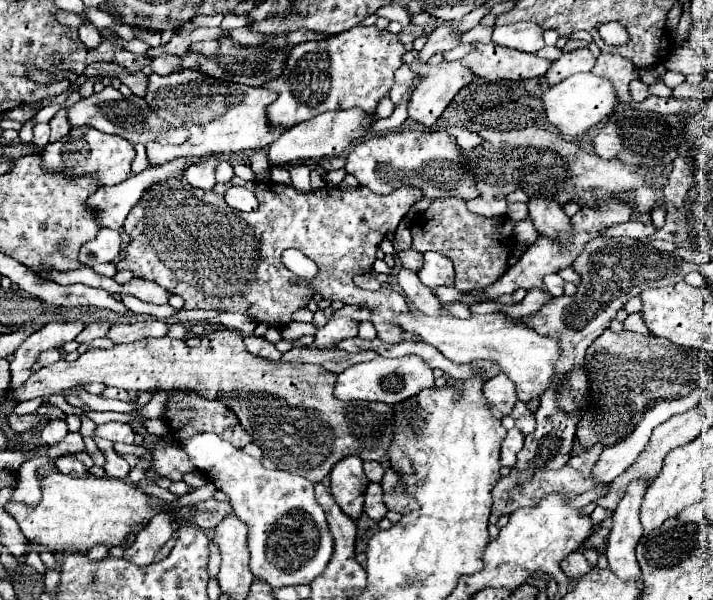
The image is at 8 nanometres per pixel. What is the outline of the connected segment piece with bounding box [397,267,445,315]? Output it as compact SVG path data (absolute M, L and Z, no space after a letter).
M401 267L401 271L397 273L397 283L401 285L401 289L405 291L405 297L423 313L427 315L435 315L435 313L445 313L443 307L439 305L437 297L431 293L429 287L425 287L417 273L411 271L411 269L405 269Z

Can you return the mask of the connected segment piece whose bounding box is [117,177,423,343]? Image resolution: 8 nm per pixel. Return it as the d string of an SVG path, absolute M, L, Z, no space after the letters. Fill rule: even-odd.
M177 177L147 189L143 201L139 201L135 209L131 209L123 223L123 229L127 233L133 233L133 241L127 245L127 259L117 263L117 271L131 271L133 277L155 281L169 293L181 295L185 301L183 309L215 309L219 313L243 313L255 319L257 323L265 323L269 327L279 329L289 325L299 309L307 307L313 293L319 293L331 302L341 299L347 305L367 307L371 311L371 323L377 329L377 337L385 343L417 341L417 337L411 337L411 333L403 333L401 329L395 329L395 325L391 325L395 309L405 305L403 297L391 289L361 289L355 285L353 277L357 267L361 271L373 269L377 245L389 231L397 229L399 221L405 217L411 205L423 197L423 191L419 187L403 185L399 189L393 189L389 195L377 195L361 185L357 189L323 187L319 191L299 193L291 185L277 185L273 181L249 181L251 191L259 201L259 209L255 213L241 213L229 207L223 199L225 191L231 185L245 183L239 177L233 177L231 181L217 183L215 189L203 193L201 189L191 189L191 185L183 185L183 177ZM289 247L303 251L303 255L317 263L318 272L312 280L295 277L283 265L281 255Z

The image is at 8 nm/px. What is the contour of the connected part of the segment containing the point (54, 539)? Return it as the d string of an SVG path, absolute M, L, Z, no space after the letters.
M51 471L39 477L41 485L41 503L29 507L25 503L7 501L5 511L19 523L19 529L27 541L47 549L47 551L89 551L91 547L105 543L107 547L123 545L125 537L141 521L149 521L153 513L159 513L149 507L147 493L137 489L131 483L109 479L109 477L83 477L73 479L59 471Z

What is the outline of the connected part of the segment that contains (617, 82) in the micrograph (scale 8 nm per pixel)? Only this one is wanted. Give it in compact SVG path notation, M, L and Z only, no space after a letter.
M601 53L597 57L593 71L607 77L617 87L619 101L623 101L623 103L633 101L629 95L629 83L633 79L637 79L637 67L627 57L621 57L615 53Z

